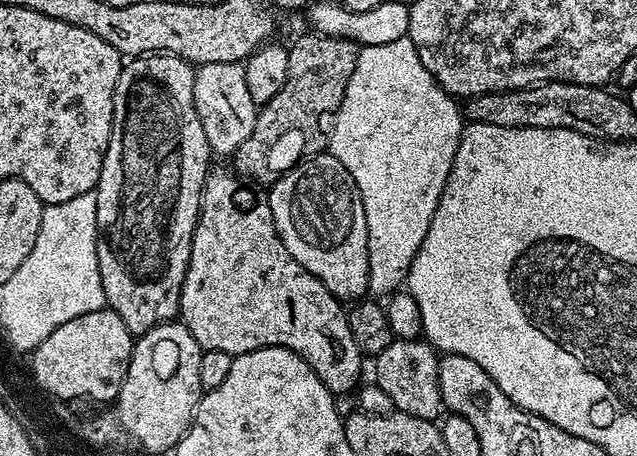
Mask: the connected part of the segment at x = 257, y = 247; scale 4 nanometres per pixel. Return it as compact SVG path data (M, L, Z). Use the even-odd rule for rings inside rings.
M210 167L209 174L205 178L205 185L201 191L201 209L195 226L195 234L191 238L191 258L183 278L181 310L179 313L180 323L184 324L186 330L191 334L191 338L195 338L195 342L199 342L201 349L206 352L223 350L223 354L231 354L234 357L260 348L286 348L295 354L299 354L299 358L303 358L307 362L307 366L311 366L311 370L315 370L315 374L319 374L319 382L323 382L323 386L327 386L329 392L340 394L340 392L351 391L350 393L352 393L363 380L363 377L361 377L363 354L351 334L346 309L343 307L342 301L333 296L331 290L327 290L327 286L323 286L323 282L319 282L319 278L315 278L315 274L303 270L303 266L299 266L299 262L295 262L295 258L291 258L291 253L287 250L287 246L283 246L283 242L275 230L275 222L273 221L268 199L264 195L257 196L256 191L258 192L258 189L246 183L232 167Z

